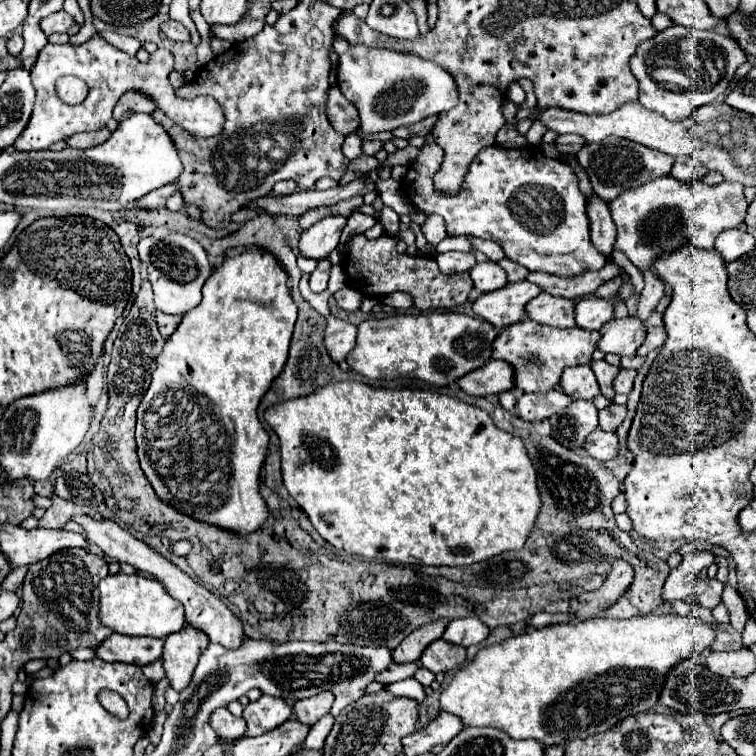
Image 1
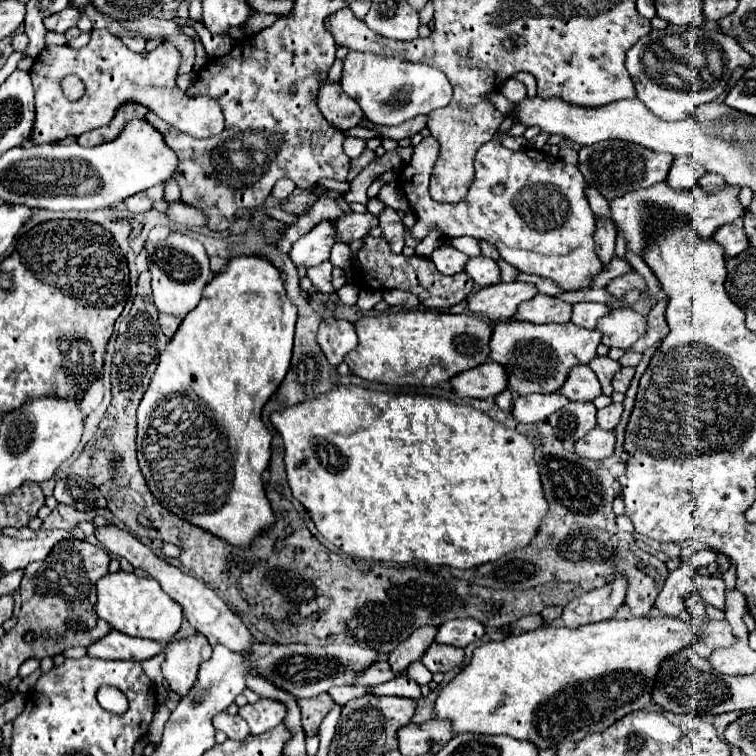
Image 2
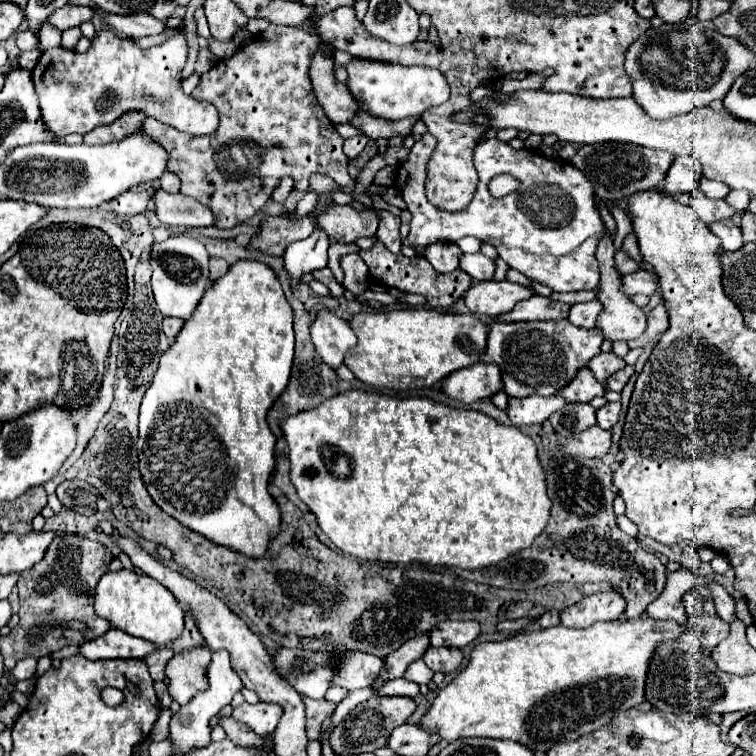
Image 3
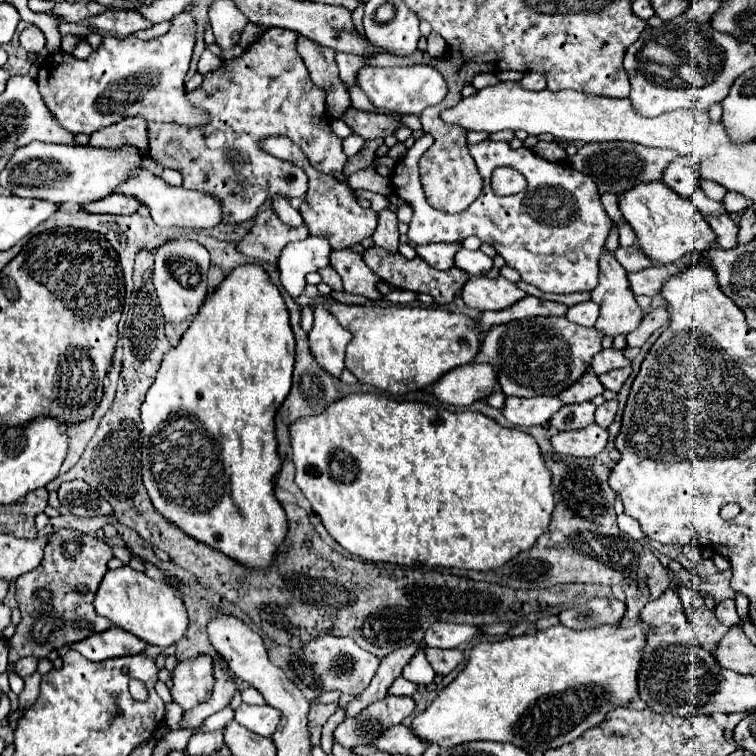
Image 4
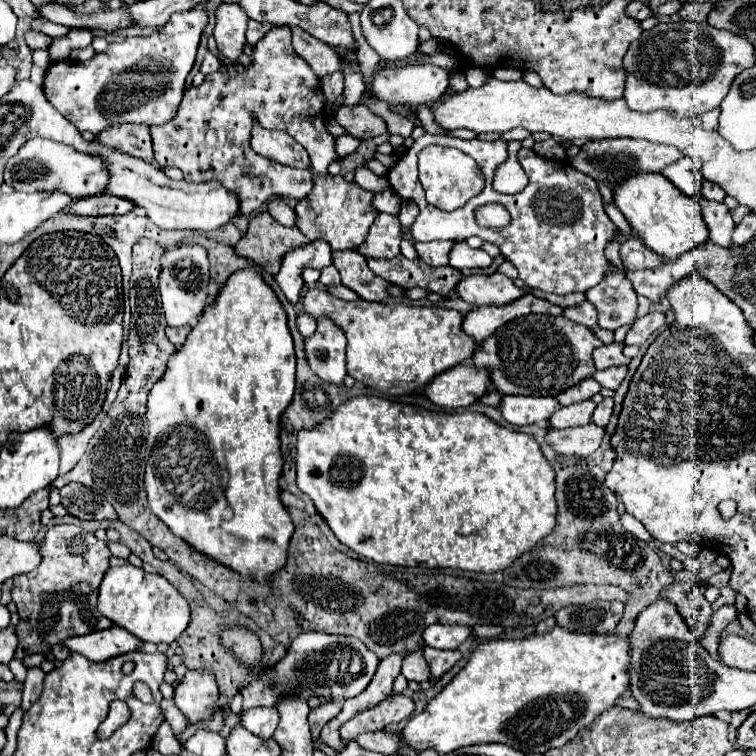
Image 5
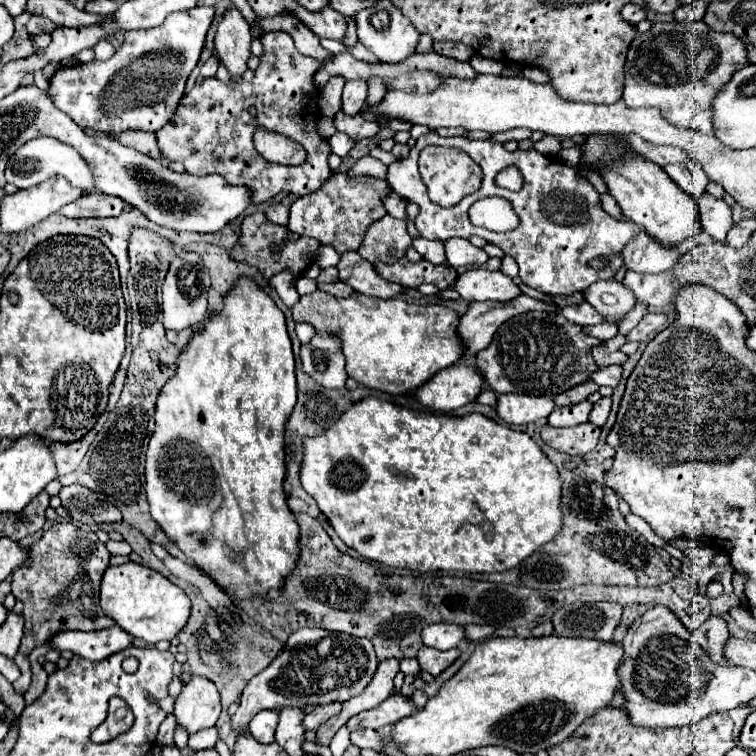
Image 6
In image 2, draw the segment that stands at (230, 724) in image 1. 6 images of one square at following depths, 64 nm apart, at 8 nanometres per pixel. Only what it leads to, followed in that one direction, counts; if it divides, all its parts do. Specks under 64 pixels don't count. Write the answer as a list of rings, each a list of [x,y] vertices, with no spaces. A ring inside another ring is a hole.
[[[220,712],[220,714],[214,716],[212,724],[214,724],[216,730],[226,732],[226,736],[232,738],[232,740],[244,740],[250,734],[246,720],[242,716],[238,716],[238,714],[232,716],[228,712]]]

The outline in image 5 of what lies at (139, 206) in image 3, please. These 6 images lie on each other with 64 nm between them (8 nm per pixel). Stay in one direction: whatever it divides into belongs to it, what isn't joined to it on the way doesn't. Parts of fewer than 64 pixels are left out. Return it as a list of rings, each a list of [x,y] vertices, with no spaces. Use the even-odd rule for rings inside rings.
[[[102,194],[102,196],[90,196],[76,200],[70,212],[82,214],[82,216],[118,216],[118,214],[128,214],[134,208],[130,200],[112,196],[112,194]]]

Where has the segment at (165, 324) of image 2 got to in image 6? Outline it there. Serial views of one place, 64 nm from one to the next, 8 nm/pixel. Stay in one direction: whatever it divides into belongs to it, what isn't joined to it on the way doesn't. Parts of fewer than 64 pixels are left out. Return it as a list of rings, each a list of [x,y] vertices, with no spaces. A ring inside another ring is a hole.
[[[186,328],[186,330],[180,330],[180,332],[168,330],[168,332],[166,332],[166,338],[168,338],[174,346],[178,346],[178,348],[182,350],[182,348],[186,348],[188,340],[192,338],[192,328]]]

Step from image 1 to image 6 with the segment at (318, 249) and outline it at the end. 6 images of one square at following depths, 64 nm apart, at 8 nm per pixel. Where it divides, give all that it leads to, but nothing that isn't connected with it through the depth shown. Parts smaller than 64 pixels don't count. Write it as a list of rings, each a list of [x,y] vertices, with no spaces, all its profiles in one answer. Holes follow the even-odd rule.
[[[322,246],[320,250],[316,250],[316,256],[312,256],[312,262],[318,264],[320,268],[328,268],[328,266],[336,266],[340,260],[338,252],[332,246]],[[280,272],[270,278],[270,284],[276,288],[276,292],[284,300],[284,304],[290,308],[300,298],[300,294],[296,292],[296,280],[298,280],[298,276],[292,276],[292,272]]]

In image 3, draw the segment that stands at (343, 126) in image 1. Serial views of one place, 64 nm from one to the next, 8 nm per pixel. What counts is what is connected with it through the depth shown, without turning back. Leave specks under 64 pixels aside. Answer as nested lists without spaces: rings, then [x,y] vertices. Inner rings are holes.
[[[316,52],[312,58],[310,78],[318,98],[318,104],[324,108],[324,114],[332,124],[350,124],[360,110],[358,102],[352,98],[348,88],[334,78],[334,60]]]

